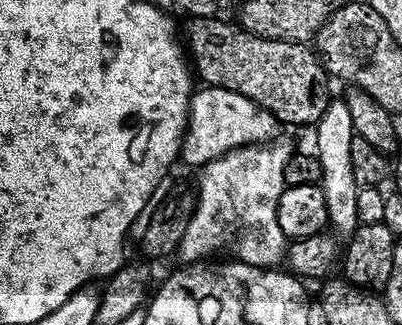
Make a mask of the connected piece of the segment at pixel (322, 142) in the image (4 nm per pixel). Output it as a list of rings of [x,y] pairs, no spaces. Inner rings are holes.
[[[344,100],[330,101],[329,107],[315,124],[317,130],[317,147],[315,153],[319,164],[323,168],[323,176],[319,183],[323,196],[327,200],[327,216],[329,226],[337,229],[342,236],[348,236],[357,229],[359,223],[357,213],[359,207],[355,205],[358,184],[355,175],[351,173],[351,140],[355,137],[351,124],[351,112],[347,112]]]

